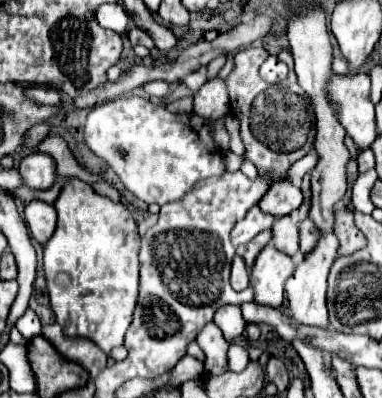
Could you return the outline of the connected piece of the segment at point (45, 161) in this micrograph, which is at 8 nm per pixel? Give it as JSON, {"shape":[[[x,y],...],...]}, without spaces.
{"shape":[[[35,151],[21,161],[19,173],[25,179],[25,185],[31,189],[49,189],[57,175],[53,157],[45,155],[41,151]]]}

